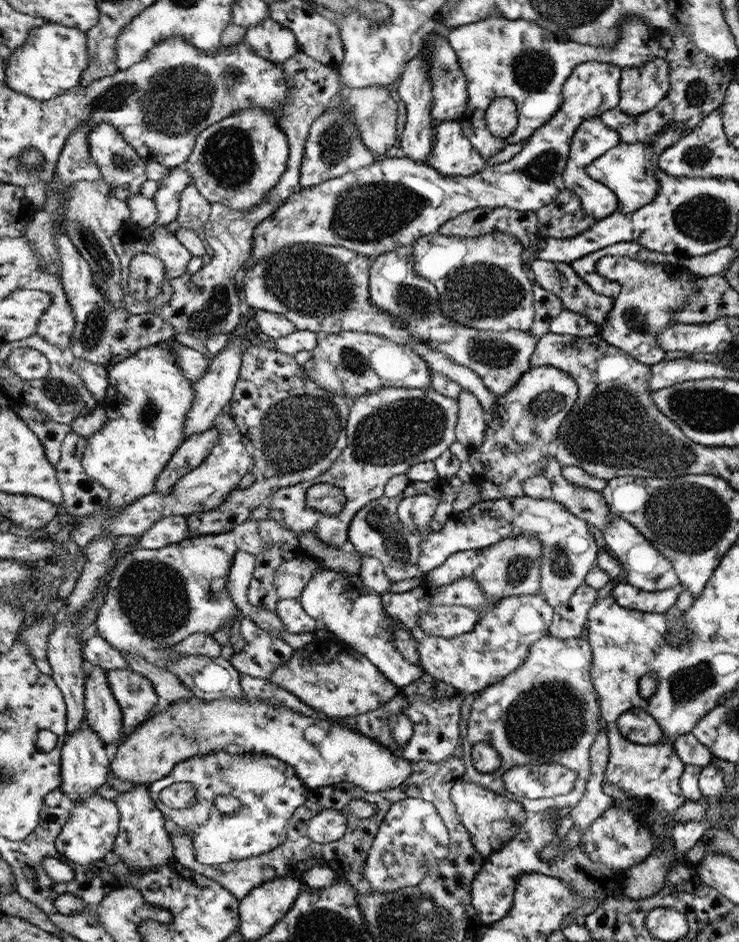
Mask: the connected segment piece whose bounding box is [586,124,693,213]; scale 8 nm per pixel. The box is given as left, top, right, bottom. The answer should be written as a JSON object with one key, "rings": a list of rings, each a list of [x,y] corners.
{"rings":[[[668,124],[664,126],[662,134],[658,134],[654,138],[654,142],[650,146],[642,146],[641,144],[618,144],[611,148],[607,153],[599,156],[594,162],[591,162],[587,167],[587,173],[601,184],[606,185],[619,198],[618,212],[634,212],[641,209],[643,206],[649,205],[654,201],[657,193],[660,192],[660,182],[657,176],[657,162],[665,149],[669,146],[678,143],[680,138],[690,134],[691,128],[682,130],[676,124]]]}

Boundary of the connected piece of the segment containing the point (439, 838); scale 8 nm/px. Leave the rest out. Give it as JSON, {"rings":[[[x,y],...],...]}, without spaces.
{"rings":[[[409,796],[392,804],[386,816],[379,822],[378,832],[371,842],[367,860],[365,860],[363,875],[365,881],[369,881],[371,887],[381,893],[413,887],[420,884],[420,881],[427,876],[430,866],[444,860],[448,853],[449,829],[440,818],[435,804]]]}

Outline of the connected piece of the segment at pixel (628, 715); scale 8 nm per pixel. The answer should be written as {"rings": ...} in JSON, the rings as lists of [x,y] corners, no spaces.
{"rings":[[[630,708],[621,714],[616,720],[616,727],[623,737],[640,745],[661,745],[669,740],[644,708]]]}

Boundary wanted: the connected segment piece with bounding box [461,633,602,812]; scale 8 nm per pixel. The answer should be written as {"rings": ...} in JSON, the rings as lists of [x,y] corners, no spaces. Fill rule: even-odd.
{"rings":[[[547,633],[533,642],[530,645],[528,656],[520,668],[507,674],[502,680],[485,687],[474,698],[471,704],[470,718],[468,718],[468,731],[462,744],[462,761],[465,771],[461,780],[479,784],[499,795],[506,795],[521,803],[524,809],[530,812],[545,812],[546,808],[561,809],[565,807],[564,804],[566,807],[577,804],[585,796],[589,778],[592,776],[591,751],[593,742],[601,732],[602,723],[599,696],[592,679],[592,664],[593,651],[586,637],[566,640],[554,638],[552,634]],[[482,743],[488,743],[498,752],[498,756],[501,758],[501,767],[497,771],[482,774],[480,770],[476,769],[473,746]],[[541,763],[564,765],[577,772],[577,781],[575,788],[568,794],[562,795],[562,798],[554,797],[554,800],[548,800],[548,802],[552,802],[552,806],[534,808],[534,800],[516,796],[504,787],[504,776],[515,766]]]}

